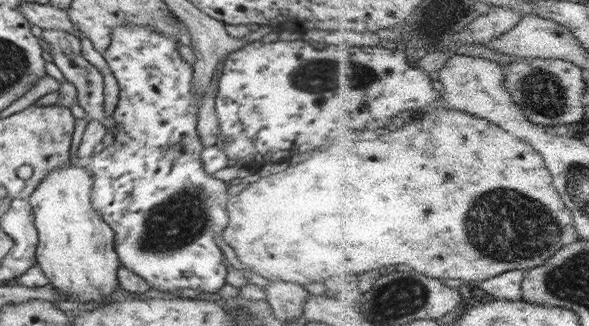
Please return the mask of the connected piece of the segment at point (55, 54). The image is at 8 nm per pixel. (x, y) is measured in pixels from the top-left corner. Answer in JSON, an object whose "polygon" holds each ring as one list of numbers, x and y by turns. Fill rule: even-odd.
{"polygon":[[38,30,40,36,50,45,48,58,55,62,55,65,62,71,65,79,72,83,77,90,78,104,83,108,90,123,101,123,107,130,116,133,118,123,112,115,107,115,103,108,103,76,95,66,85,60,81,55,79,38,69,32,61,30]]}

